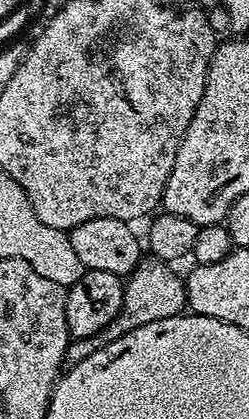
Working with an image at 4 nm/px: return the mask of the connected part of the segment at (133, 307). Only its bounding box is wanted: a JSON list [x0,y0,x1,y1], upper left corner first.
[64,258,186,367]

